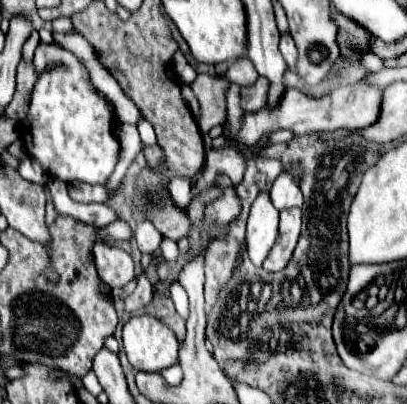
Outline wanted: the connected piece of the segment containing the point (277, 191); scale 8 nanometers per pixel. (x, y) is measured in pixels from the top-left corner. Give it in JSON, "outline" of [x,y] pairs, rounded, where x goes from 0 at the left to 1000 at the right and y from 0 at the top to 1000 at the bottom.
{"outline":[[[690,421],[690,431],[681,436],[666,475],[666,500],[681,520],[695,520],[695,515],[715,515],[715,510],[740,510],[744,505],[744,480],[740,480],[740,465],[725,446],[725,436],[705,421]]]}

